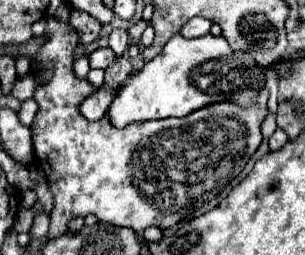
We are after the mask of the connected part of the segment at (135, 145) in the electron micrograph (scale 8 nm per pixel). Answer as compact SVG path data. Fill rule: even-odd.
M55 17L47 19L47 35L49 41L41 47L35 57L37 69L33 77L37 79L49 61L55 63L55 75L47 85L37 85L35 101L39 103L37 117L33 121L33 149L37 161L47 169L47 181L51 193L55 195L55 207L51 211L49 237L57 237L67 231L67 223L71 217L85 217L89 213L97 215L99 221L111 223L115 227L129 227L137 233L155 225L159 229L171 229L185 215L203 207L207 201L217 197L247 165L249 157L261 145L261 123L267 117L267 99L269 89L263 85L255 105L239 107L235 103L211 103L207 107L197 109L187 117L175 119L159 119L145 123L131 123L129 127L117 131L109 119L87 121L79 113L81 101L91 95L95 89L87 83L87 79L77 79L73 75L73 49L77 47L77 33L69 23L61 23Z

